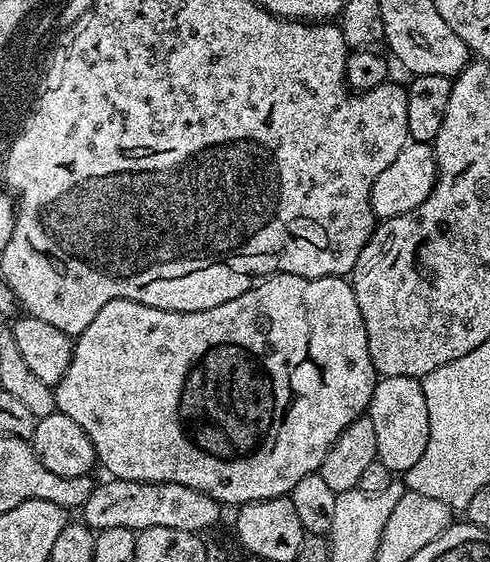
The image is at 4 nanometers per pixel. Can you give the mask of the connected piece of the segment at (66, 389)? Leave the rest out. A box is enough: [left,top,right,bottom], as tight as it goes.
[53,272,375,506]

